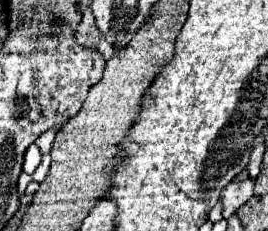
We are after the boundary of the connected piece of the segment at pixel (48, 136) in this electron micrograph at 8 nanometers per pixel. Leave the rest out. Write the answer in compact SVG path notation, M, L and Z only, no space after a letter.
M50 129L50 131L42 133L42 135L36 139L36 145L40 147L40 151L42 151L42 153L50 153L50 149L52 149L52 143L54 143L54 137L56 137L56 133L58 133L58 129Z

